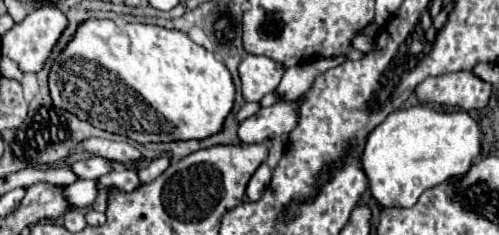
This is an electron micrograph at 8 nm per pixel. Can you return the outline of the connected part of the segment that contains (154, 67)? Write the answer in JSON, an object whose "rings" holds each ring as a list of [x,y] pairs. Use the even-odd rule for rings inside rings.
{"rings":[[[103,18],[83,20],[67,46],[53,60],[49,70],[49,94],[55,106],[73,112],[79,120],[105,132],[123,134],[139,144],[201,140],[223,128],[223,120],[233,108],[235,86],[229,70],[213,52],[197,46],[185,32],[167,30],[155,24],[117,24]]]}

